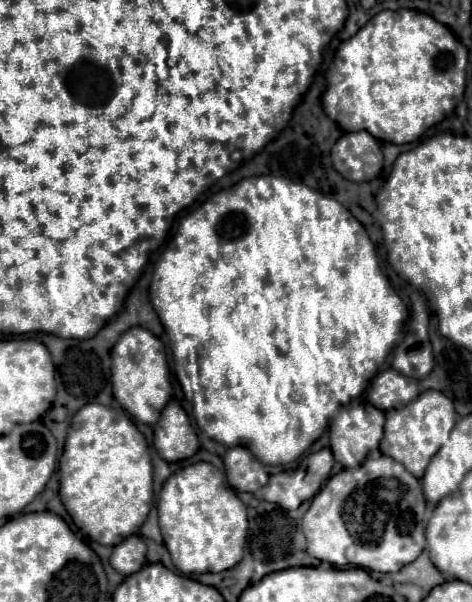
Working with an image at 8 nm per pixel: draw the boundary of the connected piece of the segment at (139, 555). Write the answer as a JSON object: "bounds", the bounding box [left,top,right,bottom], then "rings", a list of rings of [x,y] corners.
{"bounds":[110,535,146,575],"rings":[[[130,535],[128,539],[124,539],[124,543],[120,543],[112,549],[110,563],[122,575],[132,575],[132,573],[140,571],[142,565],[146,563],[144,539],[140,535]]]}

